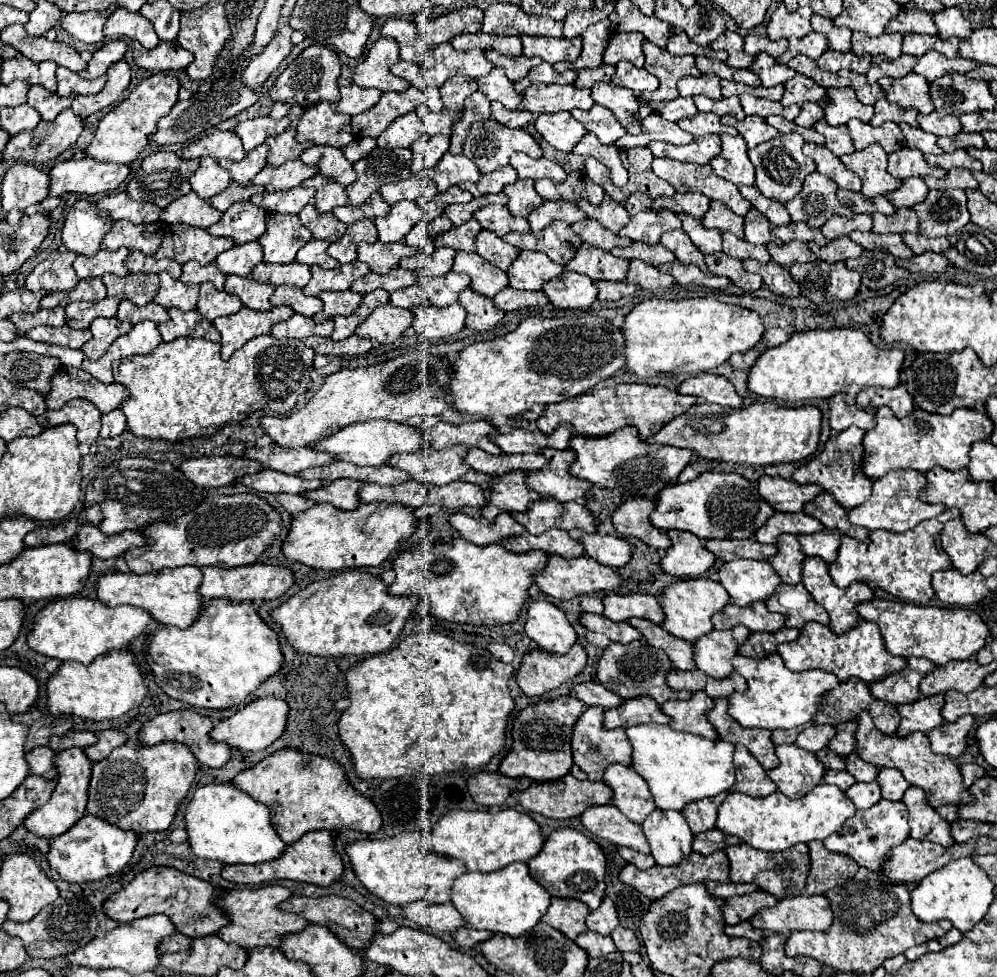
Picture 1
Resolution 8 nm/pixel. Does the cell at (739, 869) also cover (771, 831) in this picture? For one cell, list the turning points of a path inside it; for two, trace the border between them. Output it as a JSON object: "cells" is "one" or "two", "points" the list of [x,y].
{"cells":"two","points":[[743,842],[756,849],[769,852],[787,851],[790,847],[800,843],[808,844]]}

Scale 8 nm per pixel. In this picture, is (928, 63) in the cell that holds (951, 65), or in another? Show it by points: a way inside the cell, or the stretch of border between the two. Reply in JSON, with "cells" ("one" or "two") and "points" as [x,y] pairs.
{"cells":"one","points":[[939,64]]}

